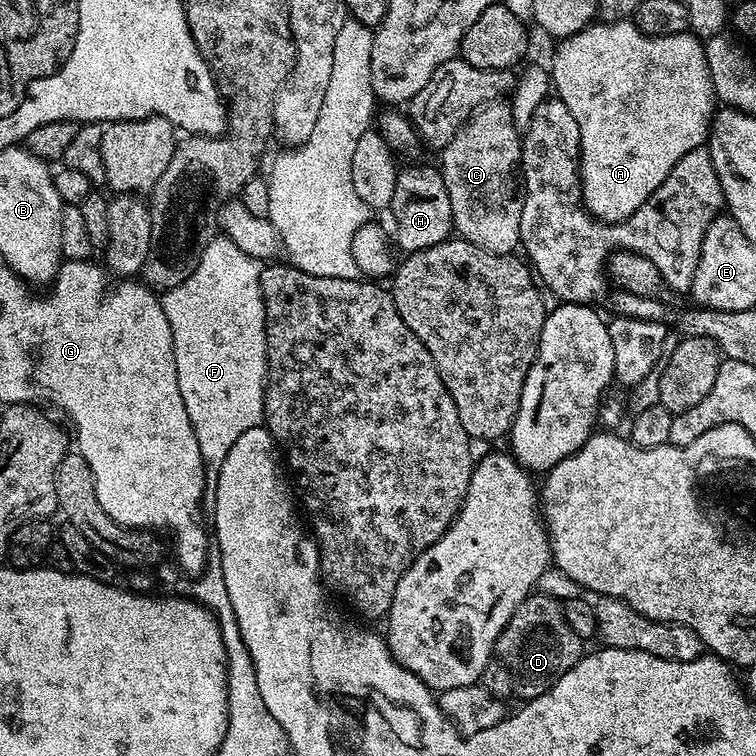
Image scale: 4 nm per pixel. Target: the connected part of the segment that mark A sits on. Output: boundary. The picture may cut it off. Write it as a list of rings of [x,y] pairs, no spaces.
[[[631,19],[612,20],[609,22],[593,22],[588,27],[583,28],[578,34],[561,39],[556,48],[556,53],[552,56],[550,63],[550,84],[555,95],[570,109],[570,114],[574,114],[574,122],[578,122],[578,134],[580,135],[580,193],[584,199],[584,209],[596,220],[601,220],[603,224],[620,224],[634,210],[643,206],[650,194],[666,182],[670,170],[690,150],[701,147],[708,138],[708,125],[711,124],[714,115],[714,93],[710,82],[710,70],[706,66],[706,54],[700,37],[693,35],[691,31],[682,34],[670,34],[669,36],[647,36],[638,30]]]

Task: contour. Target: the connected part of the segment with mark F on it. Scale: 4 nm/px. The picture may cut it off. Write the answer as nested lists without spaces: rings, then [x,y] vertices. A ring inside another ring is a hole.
[[[218,234],[206,246],[200,256],[195,270],[178,286],[167,289],[163,293],[162,303],[166,322],[170,322],[170,334],[174,342],[174,366],[178,374],[178,390],[182,390],[182,403],[186,406],[186,414],[190,414],[190,426],[194,426],[194,438],[198,438],[198,450],[202,450],[204,459],[204,479],[209,485],[215,486],[218,474],[222,470],[222,462],[226,462],[226,454],[230,454],[230,446],[246,434],[246,430],[258,428],[264,424],[264,387],[268,384],[268,347],[266,346],[266,322],[264,321],[264,295],[260,285],[261,261],[254,259],[246,250],[238,250],[229,236]]]

